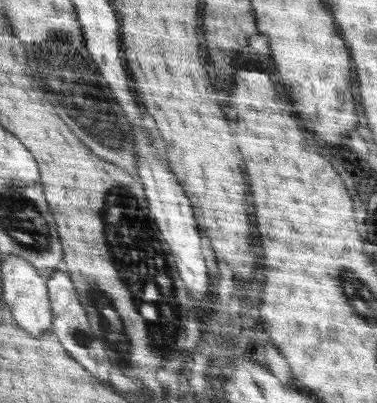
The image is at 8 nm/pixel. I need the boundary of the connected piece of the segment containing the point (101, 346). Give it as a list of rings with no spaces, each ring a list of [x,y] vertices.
[[[56,272],[48,280],[48,286],[50,286],[54,315],[56,315],[52,332],[60,337],[68,352],[72,352],[72,356],[76,356],[76,360],[80,360],[94,376],[98,376],[106,384],[112,384],[112,366],[114,364],[110,362],[111,356],[108,356],[107,345],[95,333],[90,317],[86,312],[86,308],[84,308],[83,300],[78,296],[78,290],[76,290],[70,274]]]

